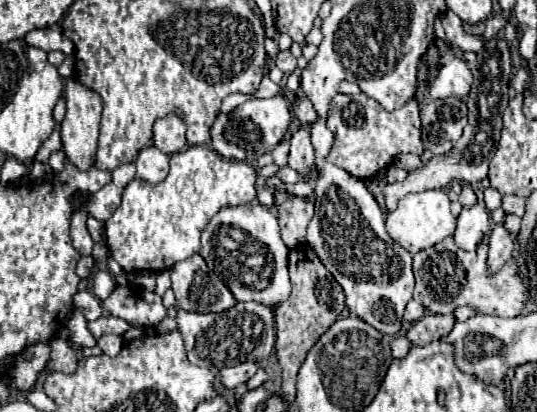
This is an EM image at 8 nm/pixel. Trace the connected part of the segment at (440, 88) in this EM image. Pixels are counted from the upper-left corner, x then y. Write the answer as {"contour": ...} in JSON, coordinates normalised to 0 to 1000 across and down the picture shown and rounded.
{"contour":[[[844,138],[821,163],[814,192],[799,211],[799,226],[806,240],[862,235],[873,226],[877,201],[881,201],[881,182],[877,182],[866,143]]]}

